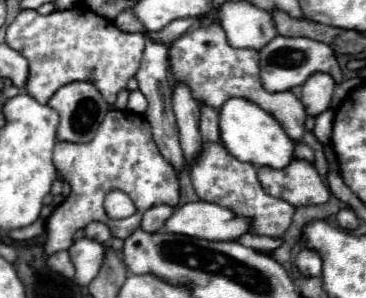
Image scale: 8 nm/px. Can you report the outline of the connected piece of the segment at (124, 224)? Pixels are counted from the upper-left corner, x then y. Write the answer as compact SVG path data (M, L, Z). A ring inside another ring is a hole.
M108 111L104 121L98 127L98 133L88 143L56 143L54 147L54 165L64 181L70 183L70 195L64 199L62 205L58 205L52 215L46 219L46 243L44 253L54 255L58 251L64 251L72 245L72 235L78 229L84 229L92 221L100 221L108 225L114 237L126 239L132 231L140 227L142 213L148 207L154 205L170 205L176 207L180 199L180 187L178 187L178 173L174 167L162 157L158 151L150 123L132 111ZM120 189L124 191L136 205L136 213L112 221L106 217L102 209L104 197L112 191Z

